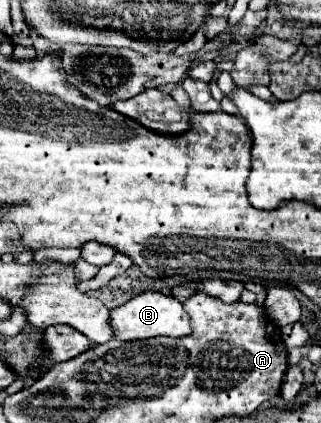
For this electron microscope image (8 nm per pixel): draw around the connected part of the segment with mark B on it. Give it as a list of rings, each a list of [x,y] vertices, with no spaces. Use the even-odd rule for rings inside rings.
[[[145,290],[137,294],[127,304],[111,310],[111,324],[117,340],[145,340],[153,336],[189,336],[189,316],[183,308],[183,302],[175,296],[167,296],[159,290]]]

